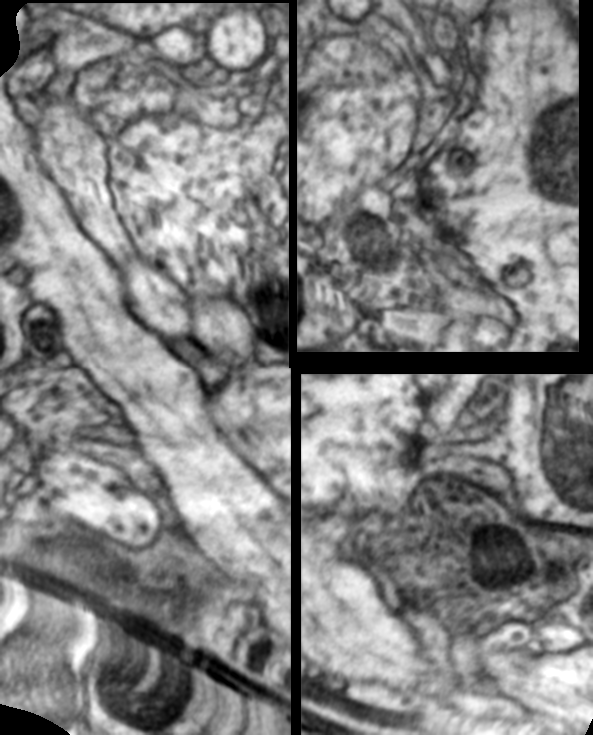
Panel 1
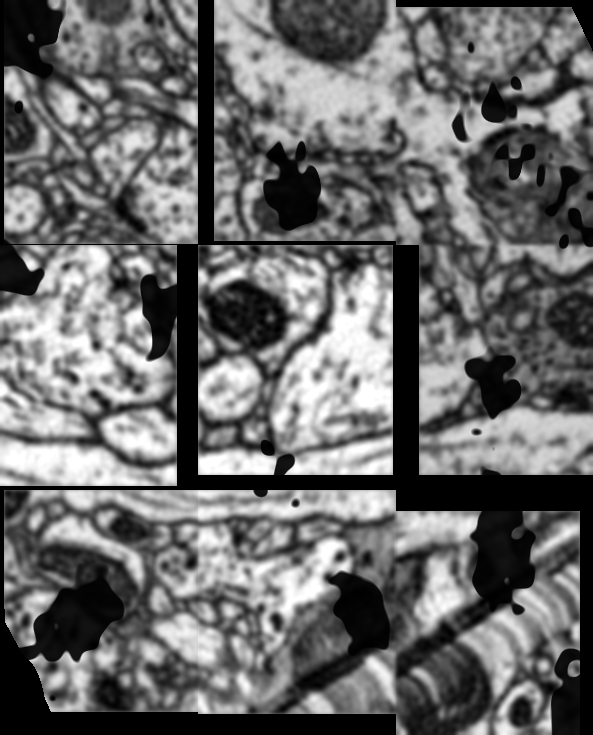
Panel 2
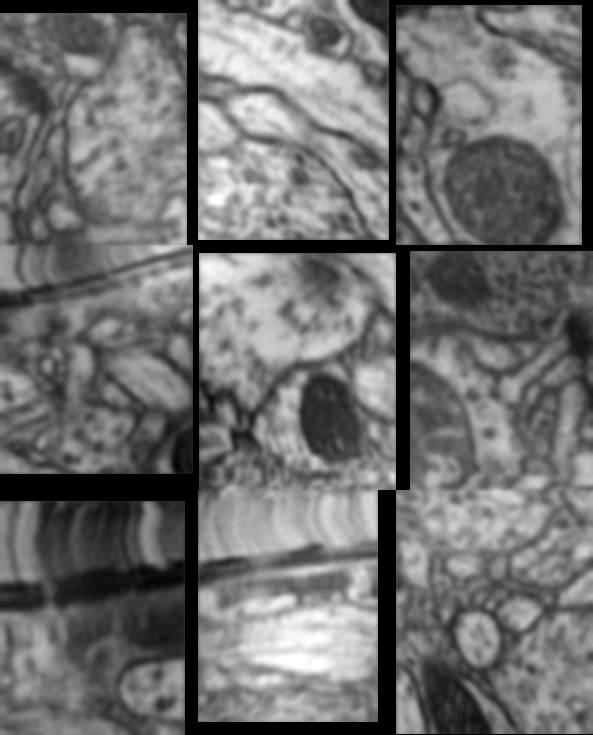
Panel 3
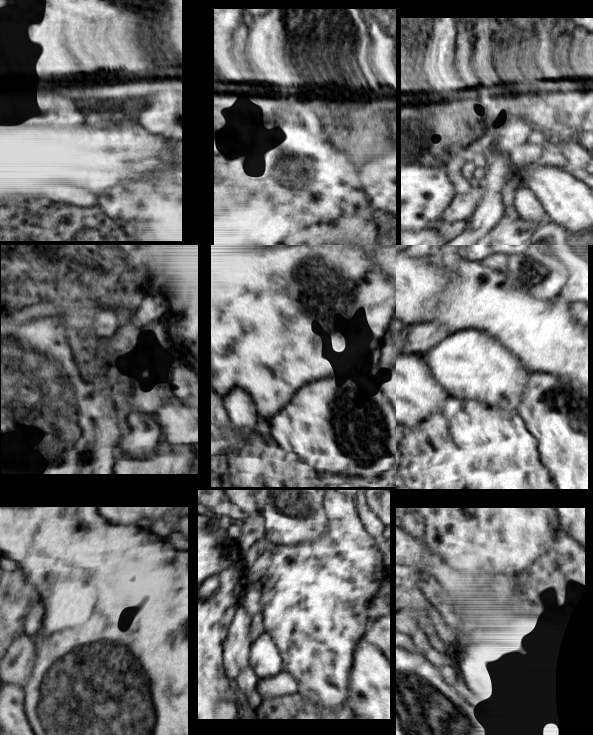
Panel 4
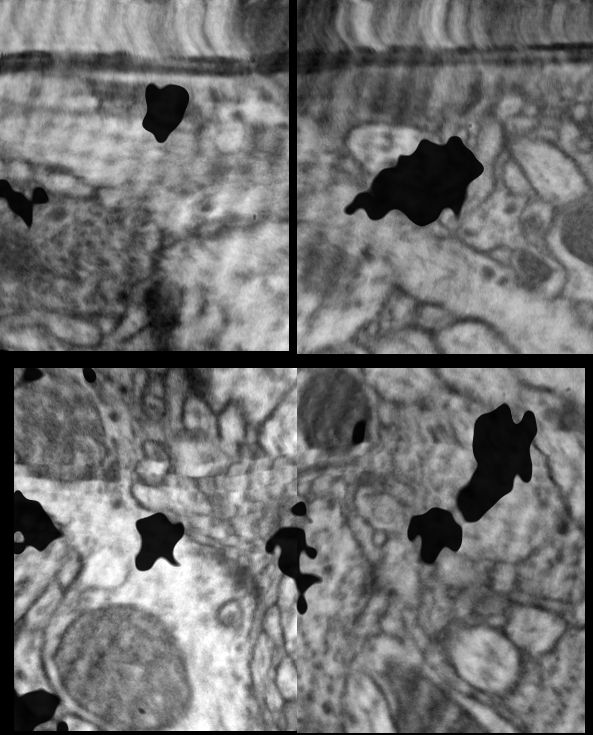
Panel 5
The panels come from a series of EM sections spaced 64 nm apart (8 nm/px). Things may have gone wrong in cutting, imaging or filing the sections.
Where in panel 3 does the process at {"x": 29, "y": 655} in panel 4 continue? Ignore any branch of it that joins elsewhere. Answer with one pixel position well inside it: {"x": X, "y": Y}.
{"x": 411, "y": 144}

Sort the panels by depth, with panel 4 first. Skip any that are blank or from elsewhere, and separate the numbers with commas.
4, 5, 3, 1, 2

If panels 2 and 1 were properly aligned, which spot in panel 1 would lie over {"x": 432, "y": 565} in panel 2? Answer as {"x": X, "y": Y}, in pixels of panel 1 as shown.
{"x": 237, "y": 612}

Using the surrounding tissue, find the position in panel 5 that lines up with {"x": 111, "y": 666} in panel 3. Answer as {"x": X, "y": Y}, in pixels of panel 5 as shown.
{"x": 338, "y": 123}

